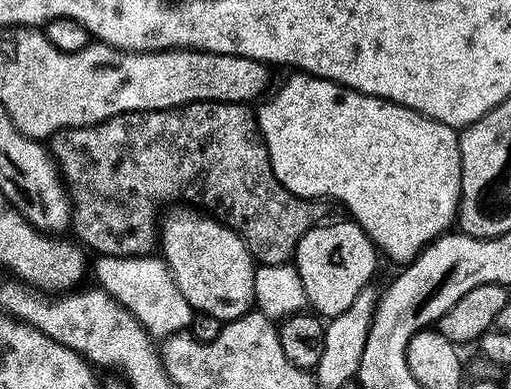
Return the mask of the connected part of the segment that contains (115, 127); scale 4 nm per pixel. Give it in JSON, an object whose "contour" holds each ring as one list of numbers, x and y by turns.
{"contour":[[195,101,189,105,182,105,180,108,164,110,142,110,140,112,120,113,116,117,107,117,103,122,96,125,77,125,70,129,62,129,53,133,50,138,50,152,59,168,61,177,66,182,69,198,72,202,70,214,71,224,76,225,76,233,81,237,89,250,97,249,97,254,106,257,142,257,151,254,158,245,158,218,161,216,160,205,167,206,169,203,176,203,179,197,185,197,187,204,192,207,199,207,205,214,211,215,224,222,228,228,233,229,239,237,244,240,248,250,252,252,253,258,260,265,287,265,295,258,296,245,306,235,308,229,315,226,323,215,323,204,306,197,296,197,289,189,284,188,274,175,268,148,260,135,260,122,257,114,252,113,247,104,238,102,218,101]]}

